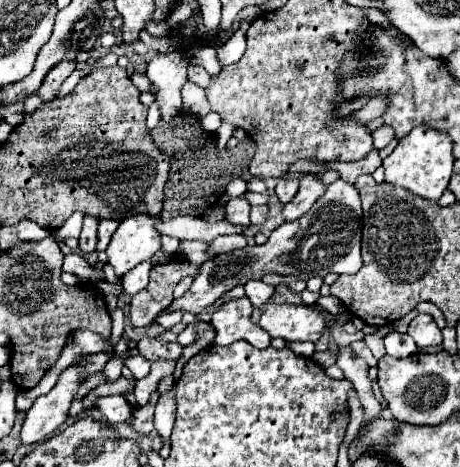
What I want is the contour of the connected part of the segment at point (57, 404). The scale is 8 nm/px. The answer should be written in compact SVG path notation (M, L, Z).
M79 359L61 373L57 385L47 395L35 399L21 429L21 445L43 441L65 423L73 395L81 383L81 369L77 369L77 363Z

